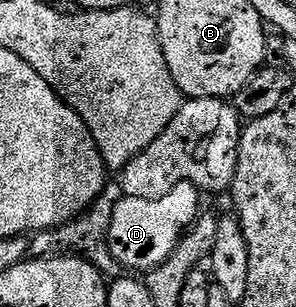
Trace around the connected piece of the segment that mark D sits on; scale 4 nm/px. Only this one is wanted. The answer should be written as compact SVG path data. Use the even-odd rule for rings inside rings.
M189 182L176 185L160 199L121 198L112 208L109 219L107 254L110 253L114 262L141 273L157 267L169 259L181 237L199 218L200 198L199 188Z

